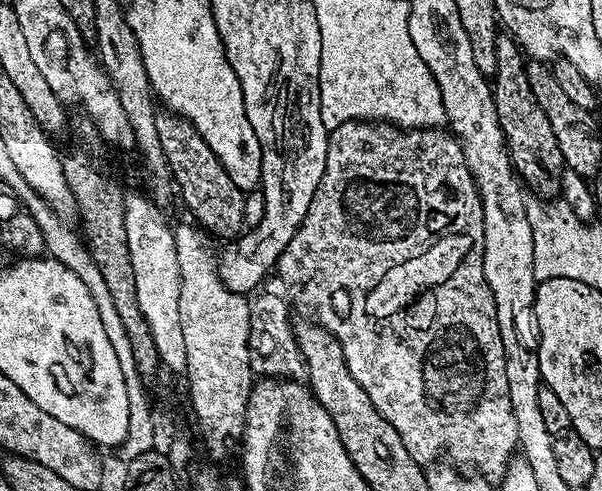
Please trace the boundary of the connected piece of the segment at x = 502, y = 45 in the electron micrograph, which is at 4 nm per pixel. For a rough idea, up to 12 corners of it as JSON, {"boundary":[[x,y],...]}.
{"boundary":[[513,37],[496,39],[496,119],[531,194],[564,189],[555,132]]}

